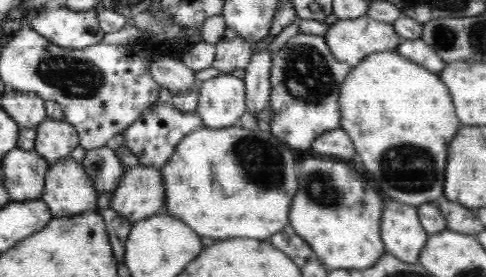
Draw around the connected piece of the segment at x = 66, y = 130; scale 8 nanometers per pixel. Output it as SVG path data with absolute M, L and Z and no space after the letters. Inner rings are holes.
M46 117L40 125L34 128L36 130L35 150L46 158L50 165L67 159L70 156L70 152L79 145L79 133L73 125L70 125L65 120L56 121Z

